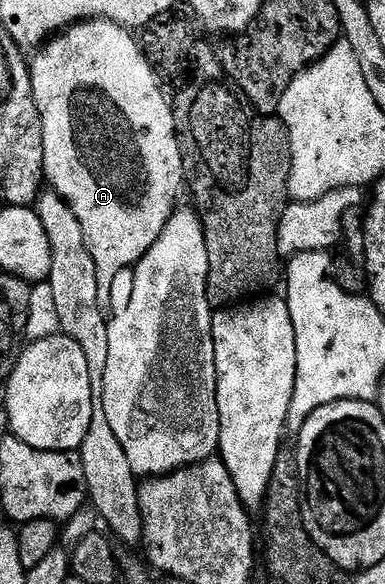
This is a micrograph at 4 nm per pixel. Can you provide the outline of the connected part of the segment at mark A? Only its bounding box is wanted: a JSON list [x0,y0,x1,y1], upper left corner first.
[32,18,182,302]

